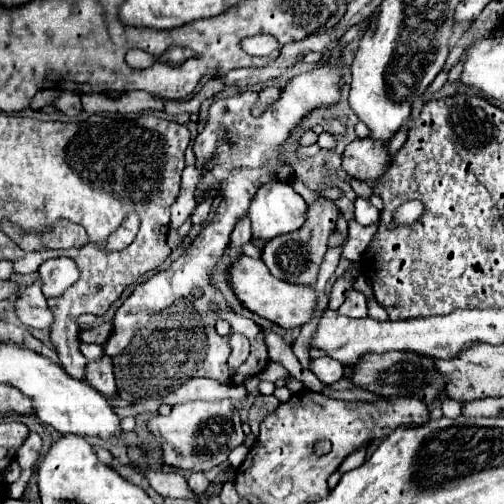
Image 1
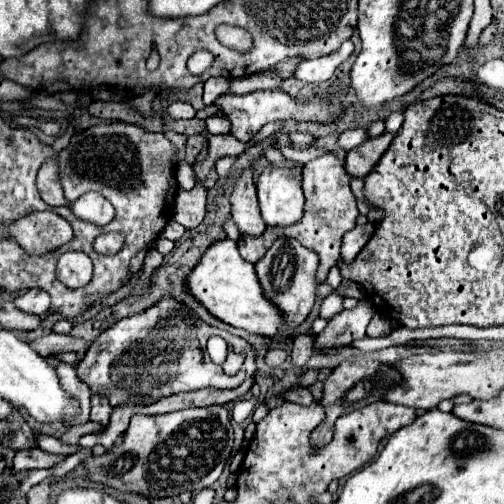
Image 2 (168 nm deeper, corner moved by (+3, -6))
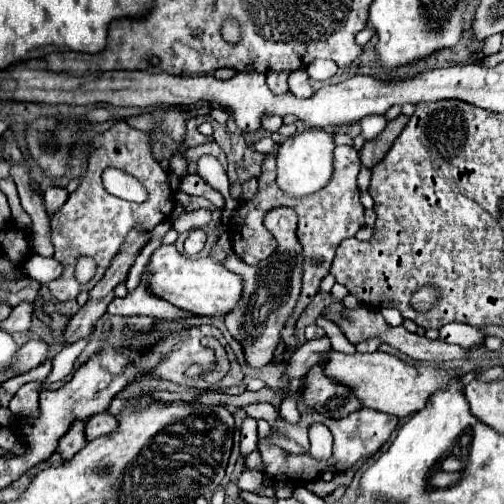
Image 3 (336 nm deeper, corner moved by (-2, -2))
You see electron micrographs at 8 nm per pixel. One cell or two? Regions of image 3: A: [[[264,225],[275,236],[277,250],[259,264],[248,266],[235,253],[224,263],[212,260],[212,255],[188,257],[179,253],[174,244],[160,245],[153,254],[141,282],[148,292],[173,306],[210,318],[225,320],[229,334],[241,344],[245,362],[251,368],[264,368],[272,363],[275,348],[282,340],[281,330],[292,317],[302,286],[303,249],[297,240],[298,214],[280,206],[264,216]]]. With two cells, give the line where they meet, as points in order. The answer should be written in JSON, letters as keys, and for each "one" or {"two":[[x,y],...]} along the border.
{"A":{"two":[[223,264],[241,277],[242,287],[240,297],[235,306],[222,319]]}}

